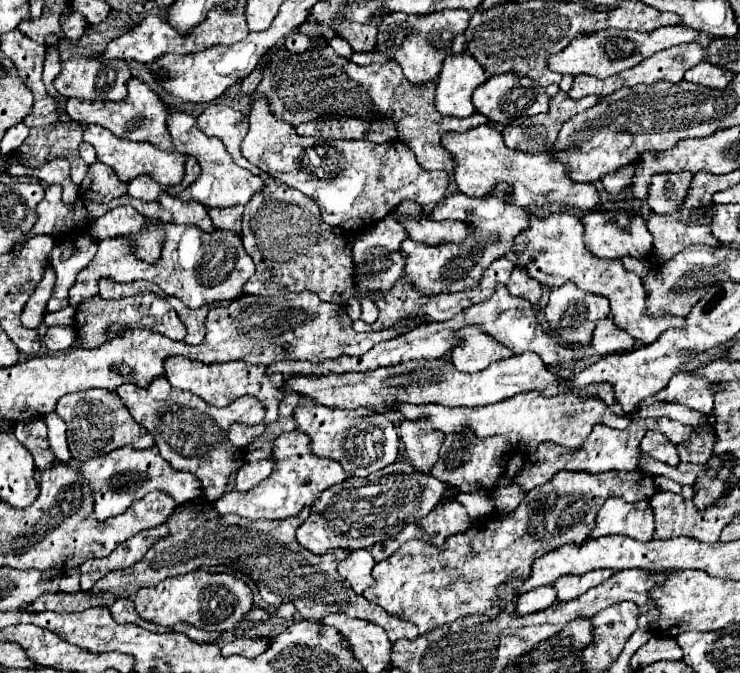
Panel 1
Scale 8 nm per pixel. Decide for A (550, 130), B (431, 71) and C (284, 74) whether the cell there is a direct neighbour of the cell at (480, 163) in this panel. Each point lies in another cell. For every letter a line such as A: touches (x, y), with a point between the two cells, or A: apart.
A: touches (518, 149)
B: apart
C: touches (457, 132)

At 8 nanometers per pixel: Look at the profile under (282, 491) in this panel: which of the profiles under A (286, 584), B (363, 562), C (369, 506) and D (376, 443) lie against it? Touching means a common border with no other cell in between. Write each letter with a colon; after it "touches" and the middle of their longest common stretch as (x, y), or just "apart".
A: touches (258, 519)
B: apart
C: touches (326, 489)
D: touches (321, 456)

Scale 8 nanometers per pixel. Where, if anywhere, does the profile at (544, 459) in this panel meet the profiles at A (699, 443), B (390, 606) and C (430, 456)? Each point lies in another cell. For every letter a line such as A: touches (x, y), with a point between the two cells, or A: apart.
A: touches (685, 440)
B: touches (580, 470)
C: apart

